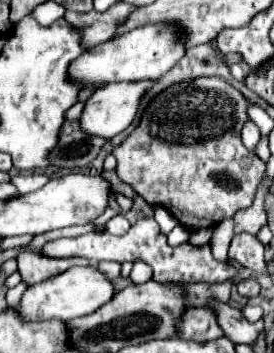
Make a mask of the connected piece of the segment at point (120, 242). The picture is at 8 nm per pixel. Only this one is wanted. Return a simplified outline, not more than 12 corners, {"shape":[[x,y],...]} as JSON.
{"shape":[[153,217],[49,241],[49,259],[141,259],[157,283],[219,283],[238,273],[209,245],[169,247]]}

